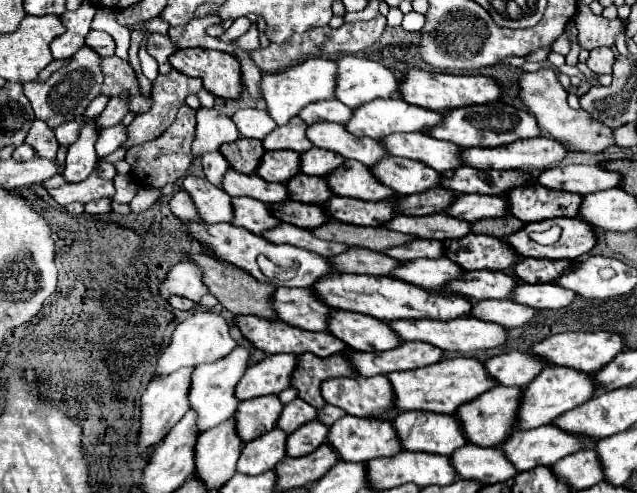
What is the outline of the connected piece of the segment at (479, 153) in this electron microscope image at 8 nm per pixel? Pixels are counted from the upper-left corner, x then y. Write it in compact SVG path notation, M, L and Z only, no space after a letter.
M531 138L499 148L467 148L463 160L467 166L479 170L517 170L525 166L551 168L563 162L567 150L553 138Z

